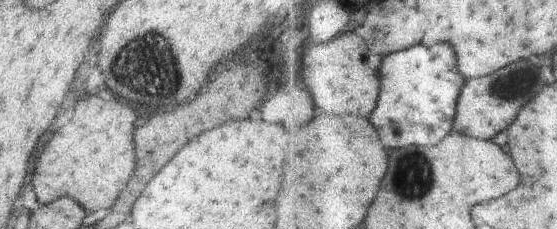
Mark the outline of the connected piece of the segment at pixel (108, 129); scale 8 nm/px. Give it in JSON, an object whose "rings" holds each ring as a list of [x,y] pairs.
{"rings":[[[89,96],[79,102],[79,106],[69,116],[69,124],[61,128],[51,140],[45,144],[33,178],[33,188],[37,194],[37,200],[43,205],[49,204],[61,197],[74,198],[86,211],[93,213],[97,210],[112,208],[121,190],[132,177],[137,162],[135,146],[133,146],[133,124],[137,120],[137,114],[131,106],[119,100],[105,102],[99,96]]]}

